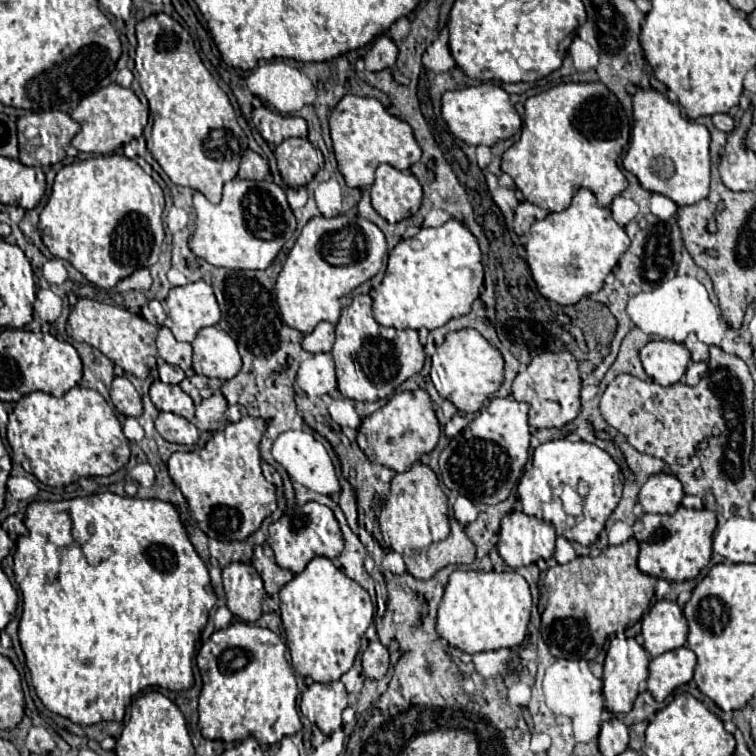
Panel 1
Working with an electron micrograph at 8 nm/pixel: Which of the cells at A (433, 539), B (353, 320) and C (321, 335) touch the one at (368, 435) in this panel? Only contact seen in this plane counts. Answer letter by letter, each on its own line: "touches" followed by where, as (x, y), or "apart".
A: touches (410, 467)
B: touches (391, 395)
C: apart

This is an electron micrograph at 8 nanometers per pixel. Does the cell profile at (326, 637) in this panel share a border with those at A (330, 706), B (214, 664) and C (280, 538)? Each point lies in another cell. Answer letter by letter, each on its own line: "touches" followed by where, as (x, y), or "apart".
A: touches (327, 682)
B: touches (291, 667)
C: touches (312, 559)

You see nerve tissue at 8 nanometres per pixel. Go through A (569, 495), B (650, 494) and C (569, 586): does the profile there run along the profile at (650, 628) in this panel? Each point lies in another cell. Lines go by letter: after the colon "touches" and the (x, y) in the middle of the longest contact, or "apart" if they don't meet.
A: apart
B: apart
C: touches (643, 614)

